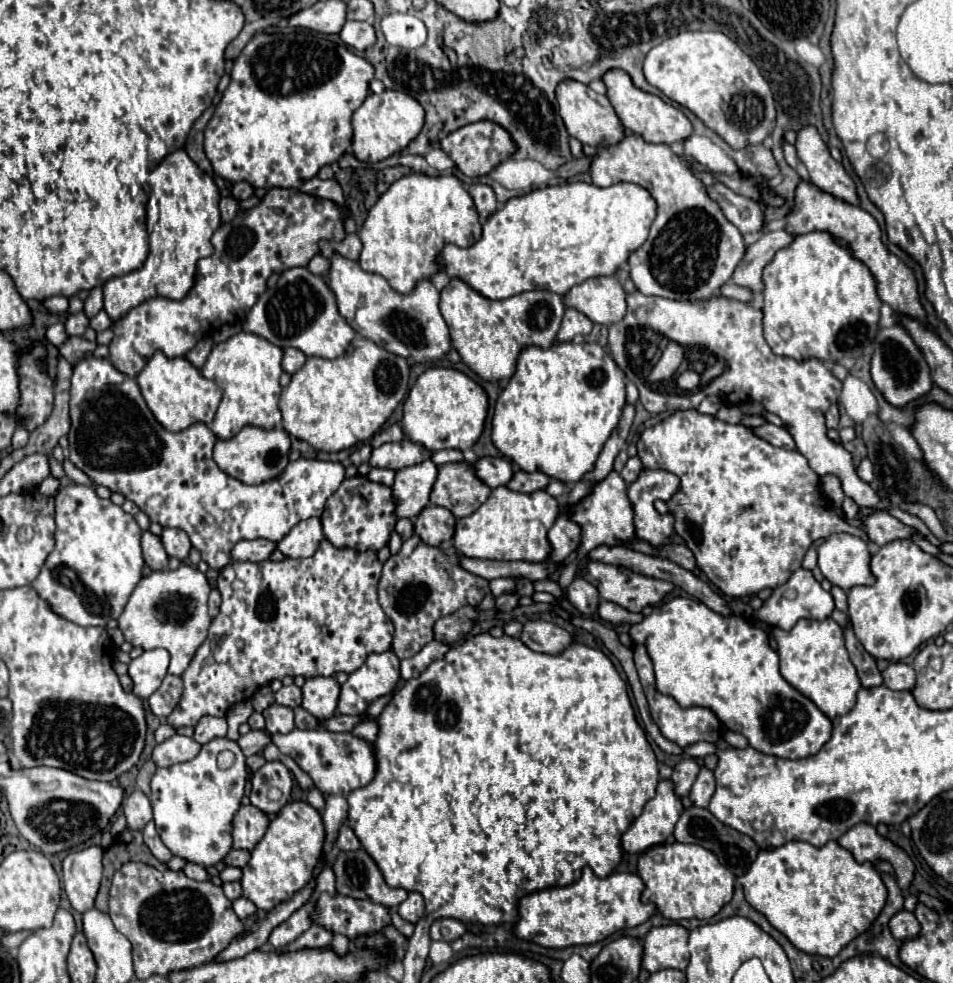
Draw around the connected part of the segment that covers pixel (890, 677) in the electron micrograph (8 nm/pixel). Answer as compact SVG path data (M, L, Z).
M892 662L882 672L882 678L890 690L912 690L916 686L916 672L910 664L904 662Z

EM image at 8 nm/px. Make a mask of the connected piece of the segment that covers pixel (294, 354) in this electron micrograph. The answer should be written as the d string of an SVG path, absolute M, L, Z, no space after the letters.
M286 348L284 350L284 360L282 360L282 368L288 374L294 374L296 370L300 370L306 362L306 356L298 350L298 348Z

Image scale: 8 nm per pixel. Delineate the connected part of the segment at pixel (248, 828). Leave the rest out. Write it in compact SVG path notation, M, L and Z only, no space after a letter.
M252 804L240 806L240 810L234 816L234 830L232 830L234 848L244 848L252 852L254 846L264 838L268 824L270 824L268 816L256 806Z

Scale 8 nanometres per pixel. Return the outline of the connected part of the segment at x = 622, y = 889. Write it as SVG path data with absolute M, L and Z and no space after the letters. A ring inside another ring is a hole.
M586 866L582 878L570 886L546 888L524 896L520 900L514 932L518 938L532 940L546 948L596 944L618 930L644 924L656 912L654 904L644 904L640 900L642 890L644 882L636 874L614 872L606 878L598 878Z

